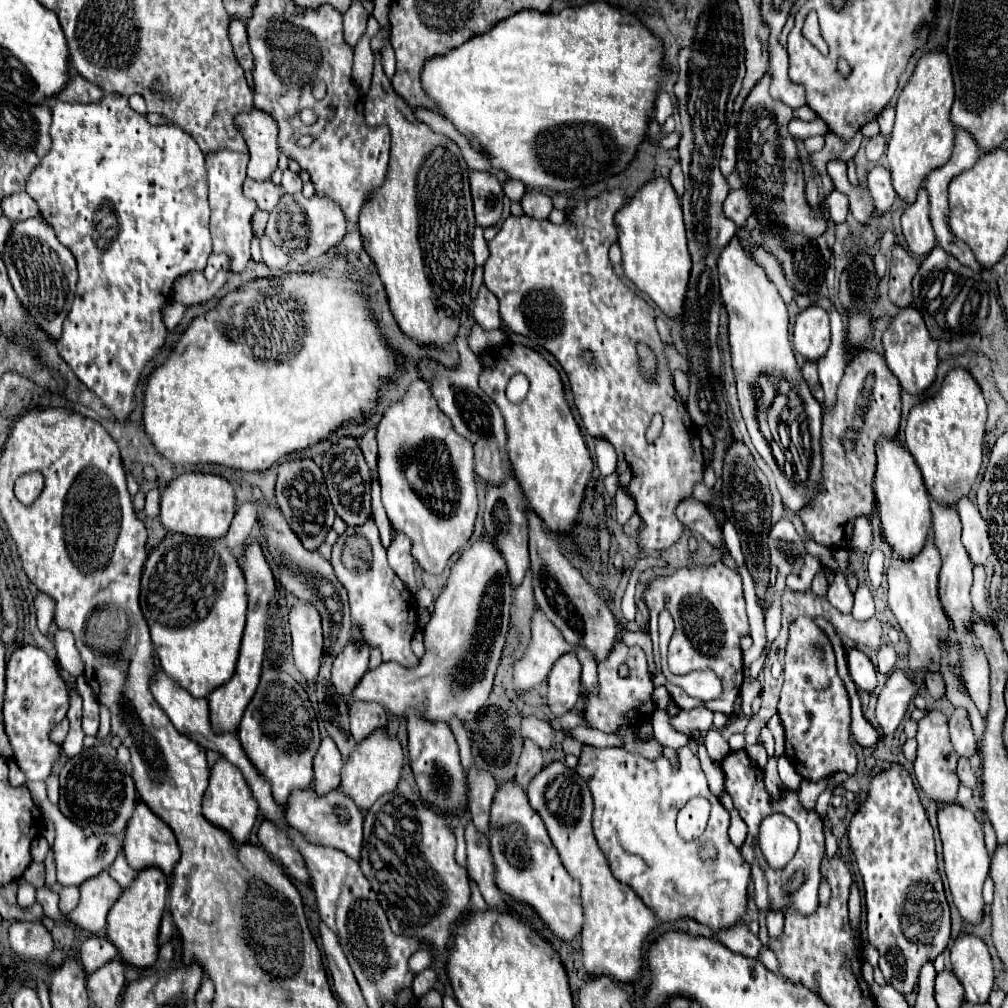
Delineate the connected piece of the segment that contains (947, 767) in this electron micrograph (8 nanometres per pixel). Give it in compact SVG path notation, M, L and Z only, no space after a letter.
M930 710L928 716L918 722L916 740L918 740L918 758L916 758L914 770L916 770L920 788L936 804L954 804L958 794L958 774L956 774L958 754L952 748L952 742L948 736L948 718L940 710Z

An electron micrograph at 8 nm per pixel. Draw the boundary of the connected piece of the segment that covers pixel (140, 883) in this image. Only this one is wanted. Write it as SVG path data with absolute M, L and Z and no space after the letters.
M148 868L138 872L132 886L124 890L122 896L116 900L116 904L110 908L106 936L118 950L118 958L124 964L130 964L134 968L148 968L156 962L160 948L158 932L166 906L166 894L168 894L168 882L164 874L156 868Z

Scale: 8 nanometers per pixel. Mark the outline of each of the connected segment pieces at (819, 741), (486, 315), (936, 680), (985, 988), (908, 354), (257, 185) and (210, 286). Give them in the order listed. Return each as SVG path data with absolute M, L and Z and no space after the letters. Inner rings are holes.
M798 616L788 630L788 644L784 650L784 688L778 702L778 716L784 726L786 758L802 778L818 782L836 772L846 772L850 776L856 772L856 752L850 740L850 698L842 678L838 676L834 650L828 636L808 616ZM814 644L818 644L820 650L816 650Z
M482 286L478 292L478 298L474 302L474 316L476 322L484 328L484 330L496 330L500 328L500 314L498 314L498 298L486 288Z
M928 676L926 678L926 686L928 686L928 692L936 698L936 700L942 700L944 698L944 682L940 676Z
M958 936L950 948L952 972L964 986L964 1000L984 1004L992 992L994 970L986 944L978 936Z
M914 308L898 312L898 316L886 328L882 344L888 368L908 394L922 394L932 386L932 382L936 380L938 366L938 342L930 338L930 334L926 332L926 324L922 324L922 316L918 316Z
M246 178L244 192L246 192L246 196L250 196L252 200L258 202L258 208L260 210L266 210L266 212L270 212L278 204L280 194L282 194L280 188L270 178L268 180L262 180L262 182L256 182L252 178Z
M188 272L184 276L180 276L176 282L174 282L174 292L172 292L172 298L176 302L182 302L184 306L196 306L196 304L202 304L206 300L210 300L228 280L228 274L226 272L218 272L214 276L214 280L206 280L204 272Z

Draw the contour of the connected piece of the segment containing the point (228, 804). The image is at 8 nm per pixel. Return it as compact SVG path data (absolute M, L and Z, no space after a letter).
M224 758L218 760L216 766L210 770L210 784L208 784L206 794L204 794L202 812L204 812L204 818L212 826L226 830L232 836L234 844L240 846L240 844L248 842L248 836L250 836L252 826L256 822L256 816L258 816L258 804L252 798L252 792L250 792L248 784L246 784L242 772L238 772L238 768L232 766Z

